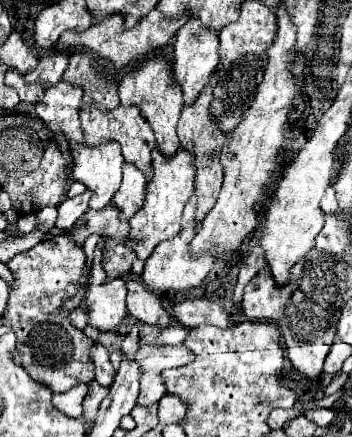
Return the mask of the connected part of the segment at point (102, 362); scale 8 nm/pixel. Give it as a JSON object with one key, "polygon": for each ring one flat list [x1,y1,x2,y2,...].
{"polygon":[[95,343,91,349,89,349,89,359,93,361,95,365,95,379,104,387,107,387,109,383,113,383,113,369,111,369,110,353,101,345,101,343]]}

